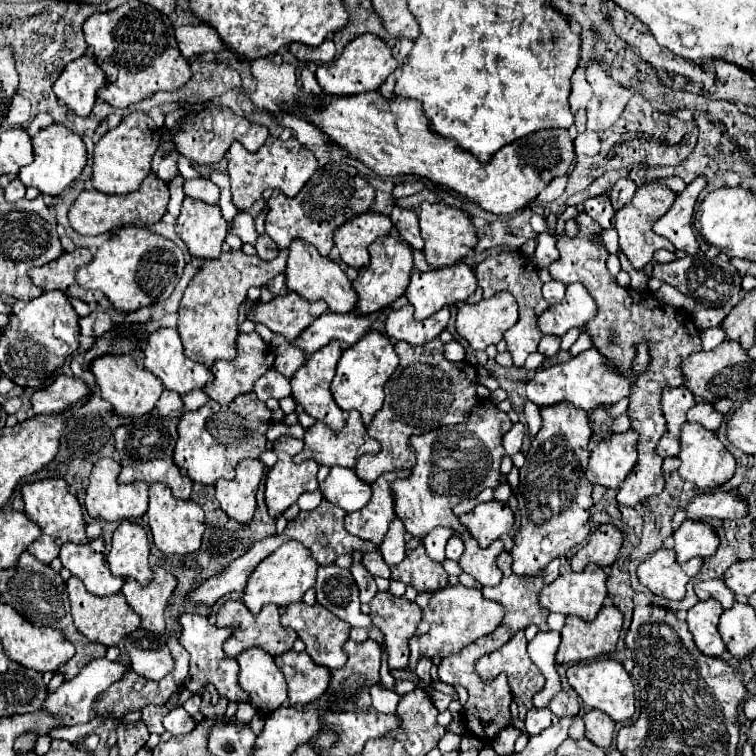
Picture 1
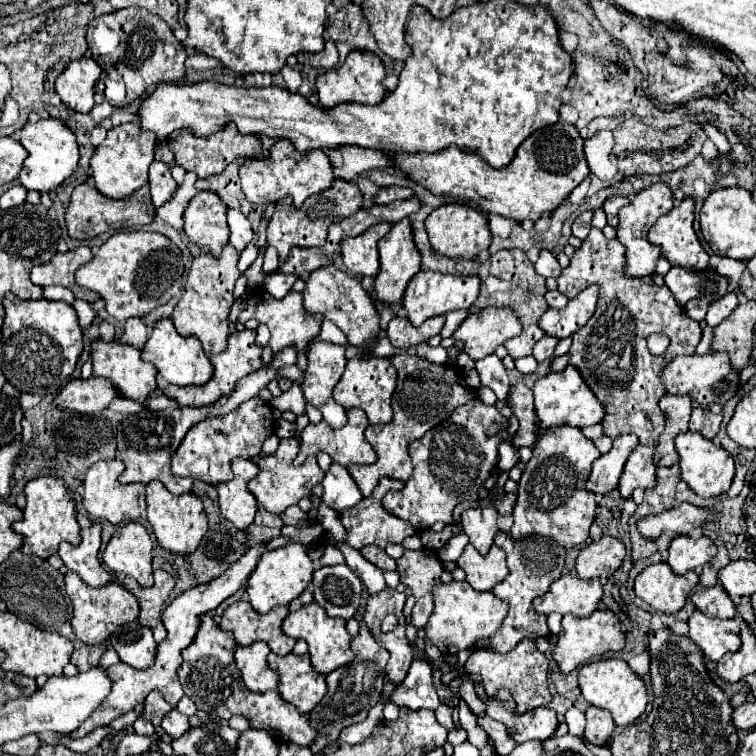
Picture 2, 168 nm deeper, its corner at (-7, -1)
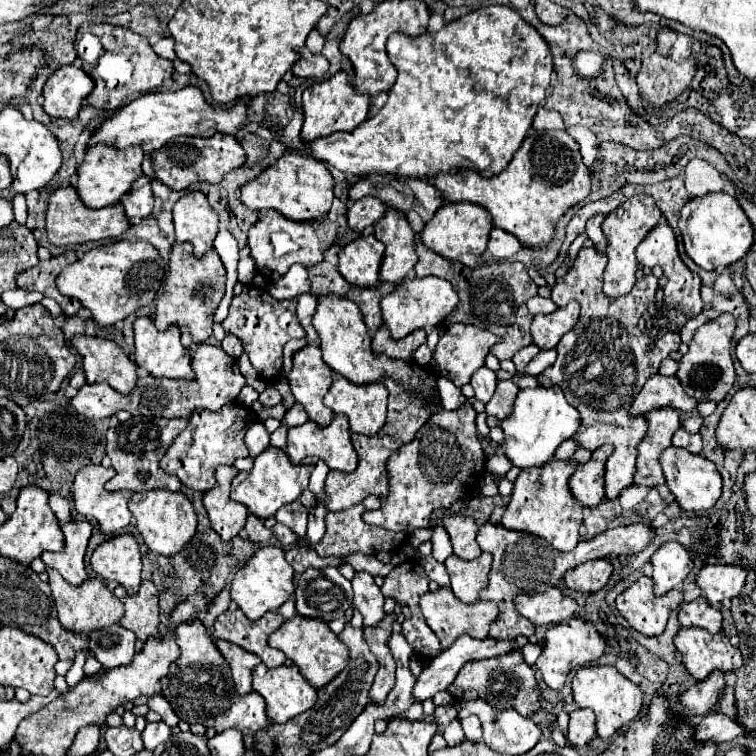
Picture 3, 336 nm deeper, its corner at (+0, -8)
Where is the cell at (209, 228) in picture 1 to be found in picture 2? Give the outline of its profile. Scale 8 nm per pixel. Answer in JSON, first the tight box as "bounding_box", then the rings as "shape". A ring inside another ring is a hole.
{"bounding_box":[183,191,229,257],"shape":[[[211,191],[197,193],[183,215],[183,229],[191,243],[207,247],[215,257],[221,255],[223,247],[229,243],[229,225],[227,225],[227,207]]]}

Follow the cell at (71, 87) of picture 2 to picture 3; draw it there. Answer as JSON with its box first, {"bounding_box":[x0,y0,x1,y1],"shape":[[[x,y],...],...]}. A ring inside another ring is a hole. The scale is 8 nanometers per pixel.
{"bounding_box":[44,66,94,120],"shape":[[[60,66],[44,84],[44,110],[52,118],[74,120],[82,100],[94,90],[94,80],[78,66]]]}

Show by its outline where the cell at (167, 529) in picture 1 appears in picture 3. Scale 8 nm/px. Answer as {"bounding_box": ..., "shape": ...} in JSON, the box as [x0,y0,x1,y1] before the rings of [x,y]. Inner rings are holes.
{"bounding_box":[128,488,196,556],"shape":[[[162,488],[148,490],[148,492],[134,492],[128,502],[128,510],[136,518],[136,528],[142,534],[148,550],[162,556],[172,556],[180,552],[196,532],[194,508],[182,492],[172,492]]]}

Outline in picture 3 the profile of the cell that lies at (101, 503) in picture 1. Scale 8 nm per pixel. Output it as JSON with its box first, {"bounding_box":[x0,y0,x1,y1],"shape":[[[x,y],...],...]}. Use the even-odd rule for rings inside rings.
{"bounding_box":[72,466,132,534],"shape":[[[86,466],[84,470],[78,470],[74,484],[72,484],[72,496],[74,496],[74,508],[82,518],[96,518],[100,524],[102,534],[118,534],[122,528],[126,528],[132,520],[132,514],[128,510],[128,500],[130,494],[128,492],[108,492],[104,488],[104,484],[115,475],[112,467],[102,466]]]}

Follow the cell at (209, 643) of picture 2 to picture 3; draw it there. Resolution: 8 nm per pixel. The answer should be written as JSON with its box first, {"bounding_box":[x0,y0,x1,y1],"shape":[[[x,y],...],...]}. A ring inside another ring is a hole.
{"bounding_box":[162,620,270,734],"shape":[[[200,620],[176,626],[174,634],[176,634],[176,644],[180,646],[180,658],[172,662],[170,672],[162,678],[162,696],[170,702],[172,710],[180,720],[186,720],[188,724],[196,724],[196,722],[202,724],[204,720],[208,720],[216,728],[216,732],[224,732],[226,728],[236,728],[242,734],[254,734],[256,730],[270,726],[266,716],[266,704],[260,694],[256,694],[256,700],[240,700],[238,694],[234,692],[232,680],[218,680],[218,684],[208,682],[208,676],[220,676],[220,674],[228,676],[230,668],[228,662],[220,656],[218,648],[214,646],[212,638],[208,636]]]}

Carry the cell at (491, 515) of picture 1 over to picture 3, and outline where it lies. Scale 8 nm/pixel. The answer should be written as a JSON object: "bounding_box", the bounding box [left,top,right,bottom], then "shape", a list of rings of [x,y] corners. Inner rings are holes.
{"bounding_box":[444,514,482,560],"shape":[[[452,514],[448,518],[444,518],[444,530],[450,536],[454,554],[462,560],[474,560],[476,556],[482,554],[480,546],[476,546],[476,522],[468,516],[460,516],[460,514]]]}

